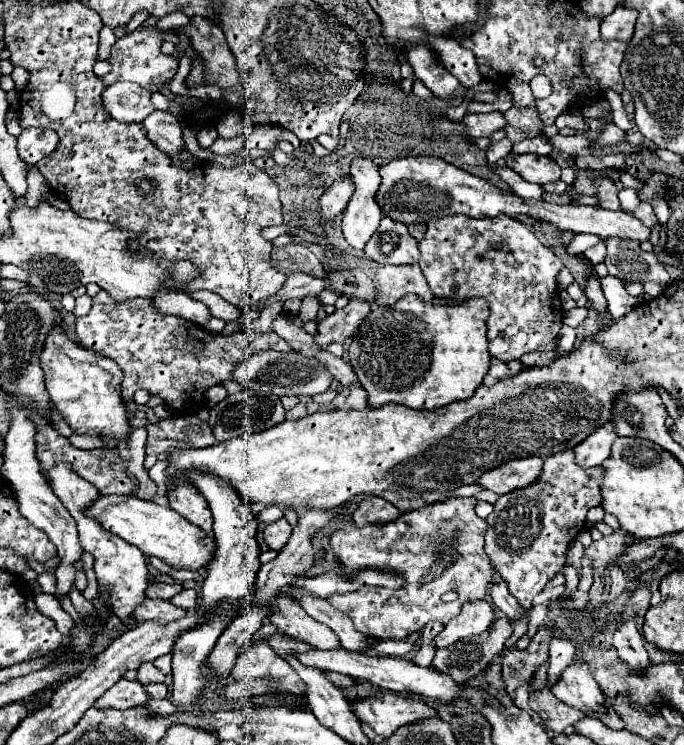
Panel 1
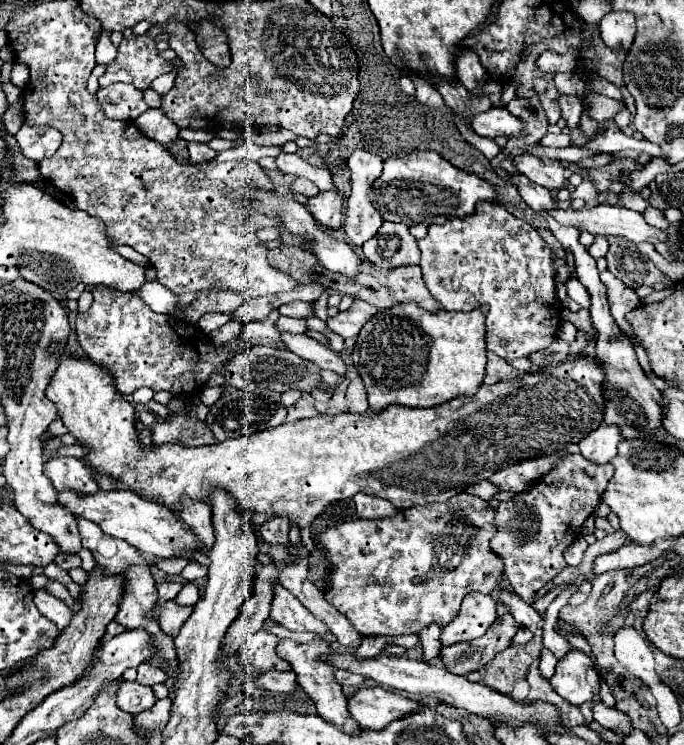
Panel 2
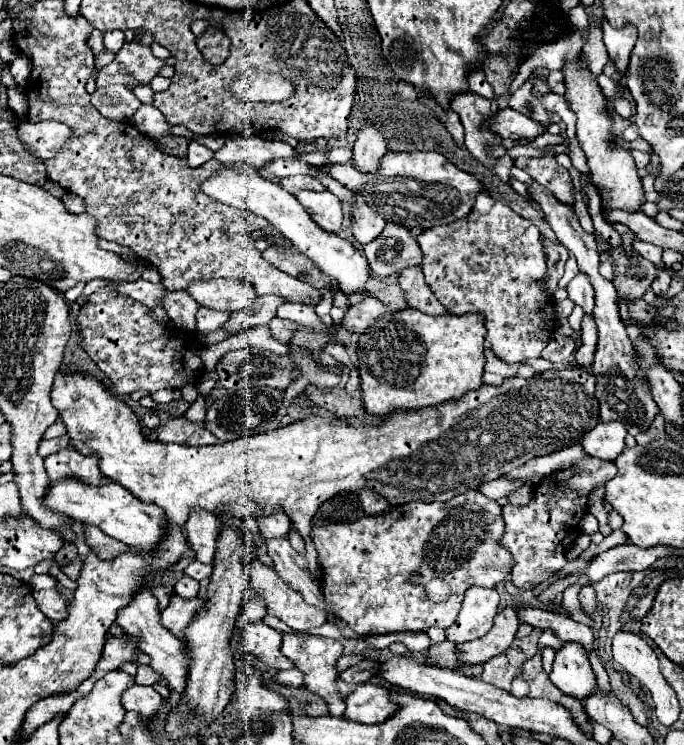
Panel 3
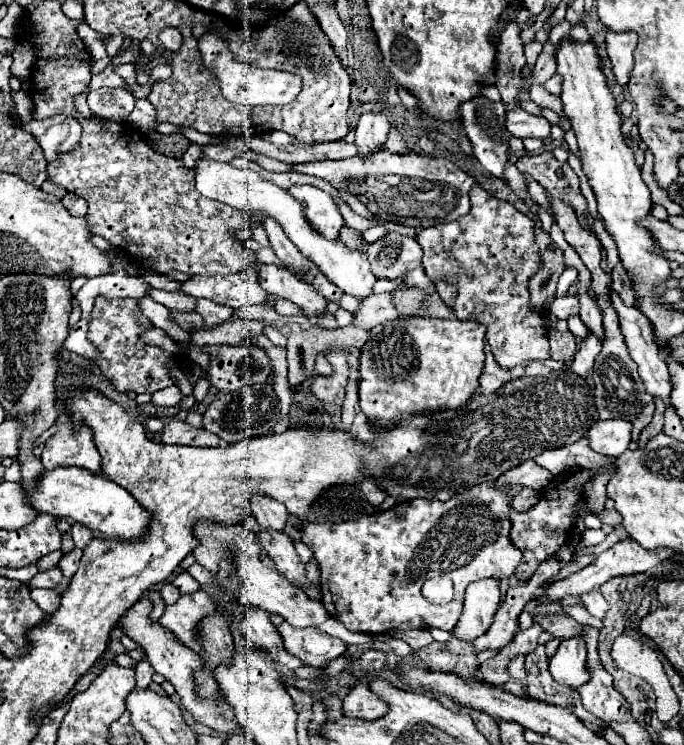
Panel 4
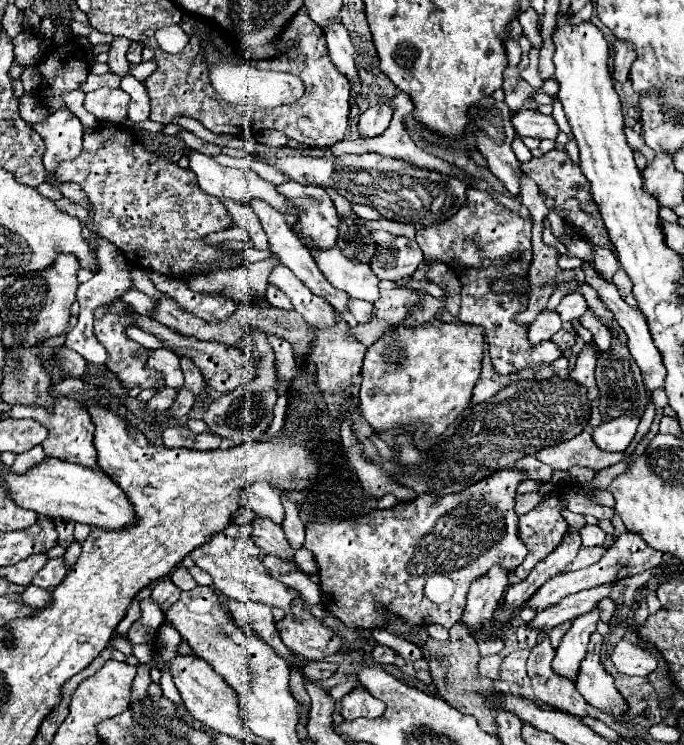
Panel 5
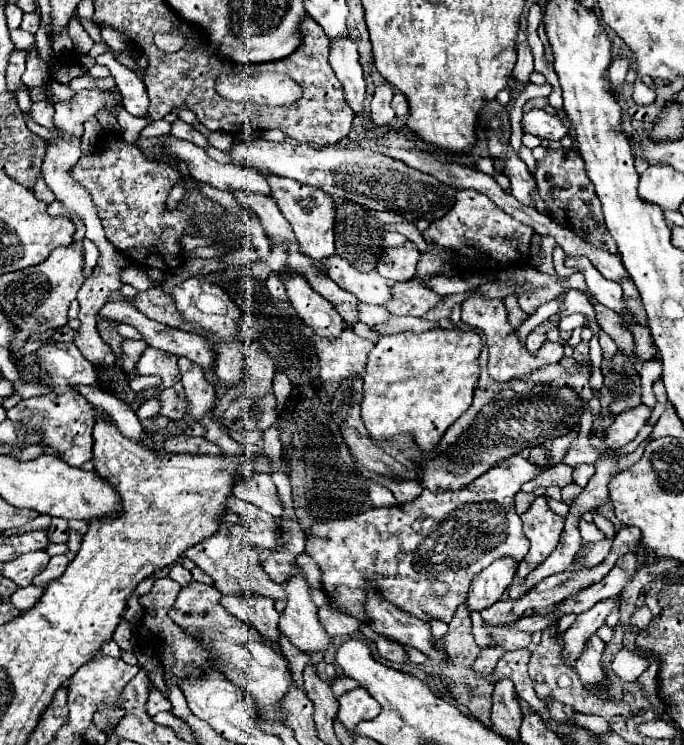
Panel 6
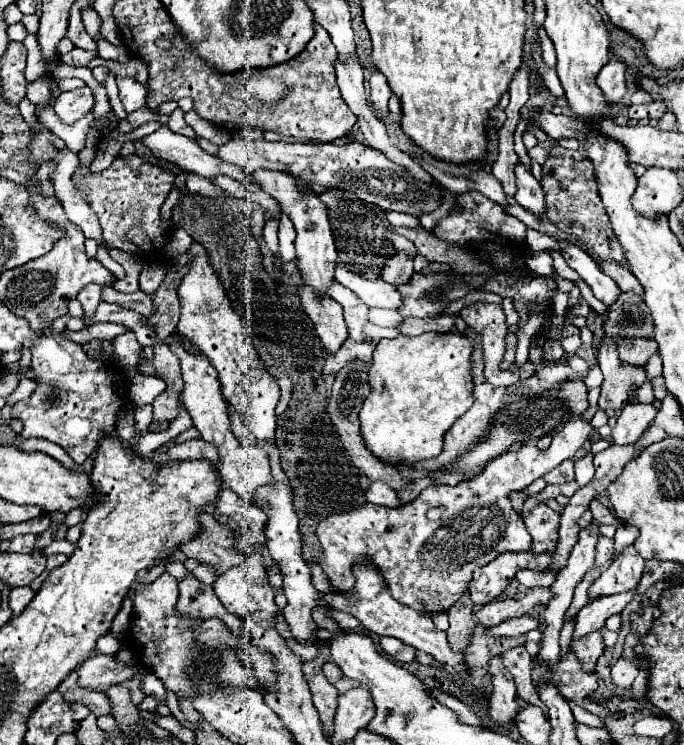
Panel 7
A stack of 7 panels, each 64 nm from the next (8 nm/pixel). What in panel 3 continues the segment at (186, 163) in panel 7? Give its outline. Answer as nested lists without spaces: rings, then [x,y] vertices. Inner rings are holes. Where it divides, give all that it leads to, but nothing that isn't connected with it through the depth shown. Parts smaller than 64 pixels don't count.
[[[218,168],[200,184],[200,192],[204,192],[206,196],[212,196],[214,200],[218,200],[222,204],[228,204],[234,208],[244,208],[244,210],[254,212],[256,216],[266,218],[276,230],[280,230],[294,244],[294,248],[298,248],[304,256],[308,256],[320,272],[336,278],[338,288],[344,294],[364,292],[364,288],[370,280],[370,272],[368,272],[370,268],[368,268],[368,260],[364,258],[364,254],[348,240],[322,232],[322,228],[312,222],[308,212],[304,212],[304,206],[282,186],[262,178],[256,172],[242,174],[234,168]]]

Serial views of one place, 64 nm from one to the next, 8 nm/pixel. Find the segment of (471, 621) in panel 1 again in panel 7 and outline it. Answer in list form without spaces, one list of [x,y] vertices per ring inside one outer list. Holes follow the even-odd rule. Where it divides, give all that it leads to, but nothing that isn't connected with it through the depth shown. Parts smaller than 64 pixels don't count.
[[[534,550],[526,552],[504,552],[496,556],[490,564],[476,568],[474,578],[470,580],[470,596],[474,604],[488,604],[500,596],[518,570],[546,570],[552,562],[552,552],[536,554]]]

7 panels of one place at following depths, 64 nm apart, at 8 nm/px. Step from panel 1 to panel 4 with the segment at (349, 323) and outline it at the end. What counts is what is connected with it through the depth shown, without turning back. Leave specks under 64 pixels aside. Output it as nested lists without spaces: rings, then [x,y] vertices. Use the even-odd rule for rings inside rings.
[[[392,292],[374,294],[362,302],[362,308],[354,314],[354,326],[370,330],[386,320],[398,320],[398,310],[394,306]]]

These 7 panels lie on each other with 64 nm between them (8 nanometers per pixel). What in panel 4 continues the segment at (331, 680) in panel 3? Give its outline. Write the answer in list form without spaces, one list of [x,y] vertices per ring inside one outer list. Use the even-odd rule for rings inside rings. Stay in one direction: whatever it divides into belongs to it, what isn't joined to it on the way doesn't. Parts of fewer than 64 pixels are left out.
[[[282,622],[278,626],[278,632],[284,640],[286,650],[310,666],[326,666],[330,660],[346,652],[346,644],[342,640],[322,632],[316,626],[294,628],[292,624]]]

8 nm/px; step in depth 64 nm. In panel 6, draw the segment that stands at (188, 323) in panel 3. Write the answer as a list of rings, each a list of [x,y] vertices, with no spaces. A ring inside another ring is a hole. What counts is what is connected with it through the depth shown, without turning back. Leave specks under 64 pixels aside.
[[[124,268],[120,272],[120,276],[122,282],[126,282],[126,284],[132,284],[136,290],[148,290],[148,288],[152,288],[150,286],[150,280],[148,280],[148,276],[146,276],[146,272],[142,270],[142,268]]]

